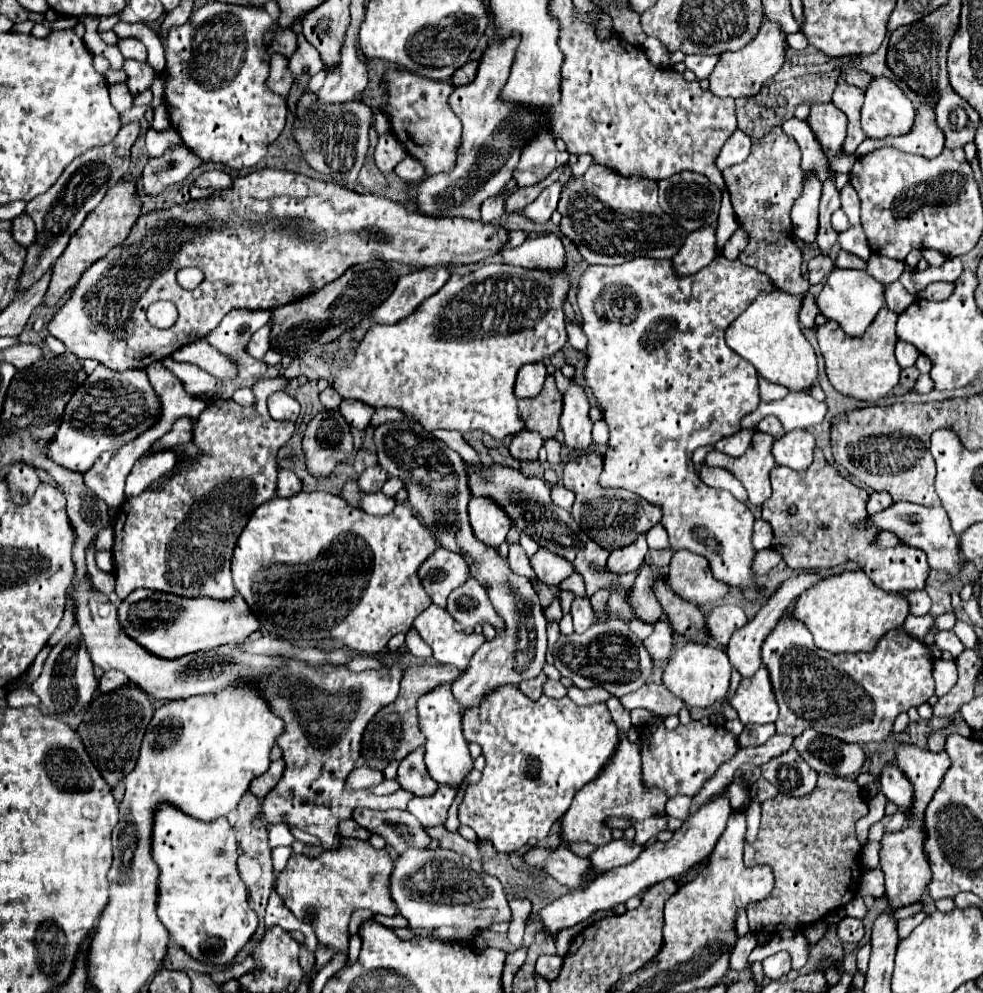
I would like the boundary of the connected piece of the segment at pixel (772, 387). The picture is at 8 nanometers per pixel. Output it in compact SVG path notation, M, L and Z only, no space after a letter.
M758 377L758 387L760 387L760 399L762 401L776 401L776 399L782 399L788 393L788 389L784 389L776 383L770 383L762 377Z

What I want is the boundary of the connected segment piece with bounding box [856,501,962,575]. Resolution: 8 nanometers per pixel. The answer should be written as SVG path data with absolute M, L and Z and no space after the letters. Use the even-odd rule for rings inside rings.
M896 501L890 507L886 507L884 511L868 515L864 521L856 523L858 529L862 529L864 525L870 525L878 531L890 531L890 533L898 535L898 539L902 543L922 549L928 555L928 563L932 569L940 569L950 575L958 575L960 563L962 563L962 557L958 555L958 537L954 535L950 521L946 519L946 511L942 511L942 507L922 507L922 505L906 503L906 501Z

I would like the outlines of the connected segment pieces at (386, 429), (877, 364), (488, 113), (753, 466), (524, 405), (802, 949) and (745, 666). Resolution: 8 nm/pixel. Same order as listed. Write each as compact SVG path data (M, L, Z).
M390 421L382 423L374 431L374 443L378 453L378 465L390 475L404 481L404 489L408 491L408 505L422 517L422 525L432 531L436 541L458 555L462 555L470 567L470 575L482 583L486 589L496 613L504 619L504 631L496 633L492 641L486 641L470 659L470 665L462 675L452 683L452 691L456 699L470 707L470 703L478 703L486 691L492 691L498 685L534 679L540 675L542 665L546 663L546 617L538 601L538 593L534 591L530 579L520 577L510 571L508 561L496 555L494 547L488 547L480 539L474 537L474 531L468 521L468 501L470 501L470 485L466 463L462 457L446 447L440 439L428 433L420 423L406 421Z
M882 307L862 337L848 337L836 321L828 321L826 325L816 329L820 351L826 361L826 373L834 389L838 389L844 395L876 403L898 385L900 365L894 357L894 345L898 341L896 319L896 311Z
M514 39L510 43L492 43L484 57L476 79L468 85L454 87L448 103L462 121L462 143L456 151L456 165L450 173L426 175L420 183L408 185L408 197L416 203L416 209L428 217L468 217L480 219L480 205L496 195L510 179L522 151L530 127L534 127L534 115L526 107L510 107L498 99L498 91L506 85L510 75L510 63L514 59Z
M754 431L752 443L740 457L730 457L722 451L710 451L706 457L706 463L710 467L722 467L728 469L732 475L736 475L744 489L748 491L748 501L752 505L762 505L772 489L770 489L770 471L776 465L770 449L772 449L774 437L762 431Z
M554 375L546 377L540 395L532 399L522 399L518 405L520 405L520 415L526 419L528 429L538 431L544 439L556 435L556 431L560 429L562 393L556 389Z
M786 931L786 933L778 933L776 937L770 939L770 943L766 945L756 945L754 951L750 953L748 961L762 961L778 951L788 951L792 957L792 967L800 969L806 959L808 959L808 941L800 931Z
M798 575L798 577L792 577L792 579L784 581L784 583L780 585L780 589L762 605L762 609L758 611L758 615L732 635L732 639L730 639L728 647L726 647L726 653L728 653L730 661L732 661L732 665L738 667L738 671L740 671L742 677L754 675L754 671L758 671L758 667L760 667L760 663L762 663L762 659L760 659L762 639L766 639L766 635L772 631L774 623L778 623L778 619L782 617L782 611L786 611L788 605L792 605L792 603L798 599L798 595L802 595L802 591L806 591L810 585L814 585L814 583L818 583L818 581L820 581L818 575Z

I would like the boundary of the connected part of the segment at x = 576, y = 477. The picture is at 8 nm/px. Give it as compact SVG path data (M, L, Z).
M586 451L564 465L562 483L576 493L572 505L572 517L582 527L582 531L594 539L600 547L614 551L618 547L630 545L640 533L646 533L662 519L662 509L648 503L646 499L626 491L626 489L604 489L600 487L600 473L604 467L604 455L596 451Z

